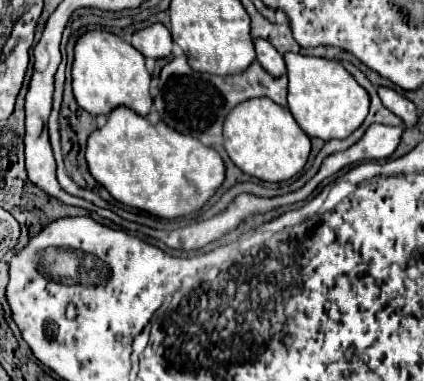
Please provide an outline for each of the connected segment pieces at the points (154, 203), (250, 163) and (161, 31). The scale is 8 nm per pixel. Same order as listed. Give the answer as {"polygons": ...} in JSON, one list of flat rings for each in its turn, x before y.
{"polygons":[[[127,107,115,109,109,115,107,125,103,129,97,129,95,135,91,135,87,143,87,165,91,175,117,201,163,219,175,219,199,211,225,181,225,163,215,149,205,147,203,143,199,143,199,139,179,135,179,131,167,127,165,123,151,125,145,117,137,115]],[[249,99,235,107,223,125,223,137,231,161,243,173,269,183,281,183,297,175,311,153,311,139,299,127,291,111,271,99]],[[159,23,153,25,153,27,137,31,131,39,131,45,139,53,143,53,145,57,151,57,151,59,165,59,173,51,171,33,169,33,167,27,163,27]]]}

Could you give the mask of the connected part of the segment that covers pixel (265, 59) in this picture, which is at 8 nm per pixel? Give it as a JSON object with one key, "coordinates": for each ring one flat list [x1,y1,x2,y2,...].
{"coordinates":[[255,39,255,49,257,49,257,61,263,65,265,71,269,71,269,75,281,77,287,73,283,55,279,55,279,51,271,47,271,43,267,43,265,39]]}

